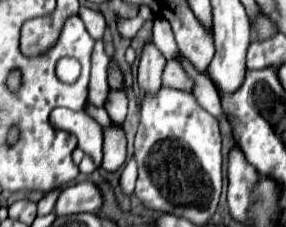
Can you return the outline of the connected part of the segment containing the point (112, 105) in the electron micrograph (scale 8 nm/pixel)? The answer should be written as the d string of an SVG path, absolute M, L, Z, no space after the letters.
M110 91L108 99L106 99L106 111L112 119L114 125L122 125L126 119L126 107L128 107L128 99L122 91Z

